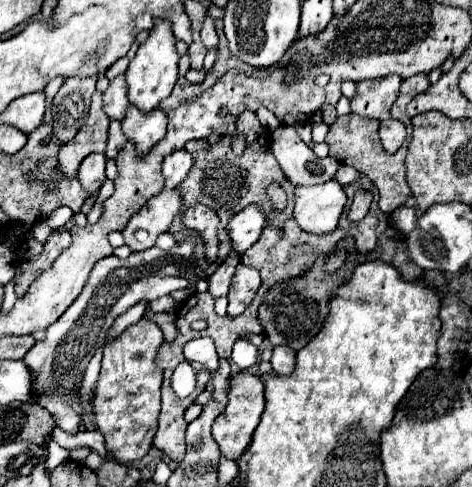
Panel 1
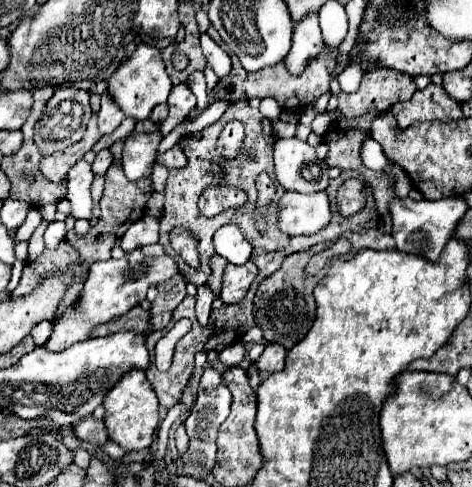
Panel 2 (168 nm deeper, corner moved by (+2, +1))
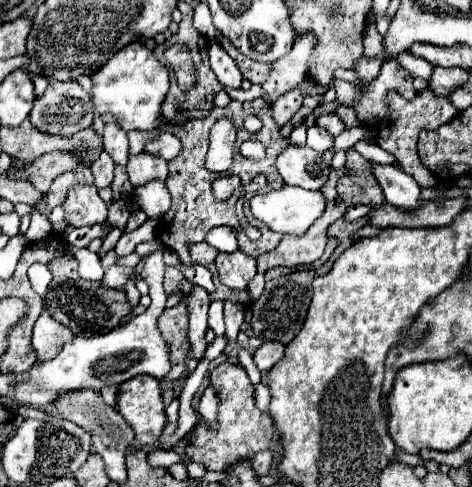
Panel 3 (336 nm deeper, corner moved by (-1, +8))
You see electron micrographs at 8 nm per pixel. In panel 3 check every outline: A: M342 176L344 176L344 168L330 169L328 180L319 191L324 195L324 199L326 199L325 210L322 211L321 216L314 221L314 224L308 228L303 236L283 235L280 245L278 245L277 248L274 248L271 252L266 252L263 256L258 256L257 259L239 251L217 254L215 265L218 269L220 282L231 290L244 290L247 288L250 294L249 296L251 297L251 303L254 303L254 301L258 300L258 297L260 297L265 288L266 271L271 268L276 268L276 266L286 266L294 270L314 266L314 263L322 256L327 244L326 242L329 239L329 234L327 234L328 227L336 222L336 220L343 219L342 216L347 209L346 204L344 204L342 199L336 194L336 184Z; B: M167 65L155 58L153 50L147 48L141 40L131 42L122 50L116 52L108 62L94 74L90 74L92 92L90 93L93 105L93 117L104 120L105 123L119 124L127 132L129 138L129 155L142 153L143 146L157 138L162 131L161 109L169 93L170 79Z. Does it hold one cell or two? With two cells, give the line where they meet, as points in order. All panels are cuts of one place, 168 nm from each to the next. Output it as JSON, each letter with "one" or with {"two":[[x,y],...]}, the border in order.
{"A":{"two":[[257,259],[256,272],[247,284],[247,287]]},"B":{"two":[[161,129],[130,130],[127,133]]}}

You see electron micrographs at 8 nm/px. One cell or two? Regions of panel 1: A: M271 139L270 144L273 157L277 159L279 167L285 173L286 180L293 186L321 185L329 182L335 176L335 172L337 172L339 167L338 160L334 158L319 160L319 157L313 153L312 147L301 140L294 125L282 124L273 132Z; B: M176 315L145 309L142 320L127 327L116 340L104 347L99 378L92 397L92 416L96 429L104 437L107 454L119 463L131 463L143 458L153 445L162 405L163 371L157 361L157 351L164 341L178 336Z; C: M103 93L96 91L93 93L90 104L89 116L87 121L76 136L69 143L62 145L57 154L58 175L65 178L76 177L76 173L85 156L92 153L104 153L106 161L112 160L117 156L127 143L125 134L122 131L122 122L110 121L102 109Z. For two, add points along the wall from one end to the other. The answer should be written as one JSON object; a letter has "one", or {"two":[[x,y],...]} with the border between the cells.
{"A":"one","B":{"two":[[142,319],[150,319],[159,328],[164,340]]},"C":{"two":[[110,121],[107,128],[104,152]]}}

